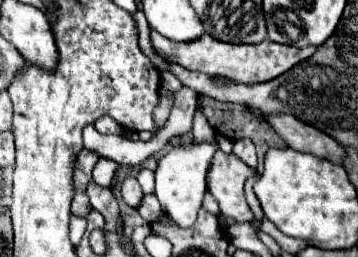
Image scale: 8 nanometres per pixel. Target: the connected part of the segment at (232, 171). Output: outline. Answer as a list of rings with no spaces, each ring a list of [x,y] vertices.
[[[216,151],[208,173],[208,191],[218,201],[222,215],[232,217],[234,221],[254,219],[244,197],[244,183],[252,175],[256,175],[256,171],[234,157],[234,153],[224,155],[222,151]]]

